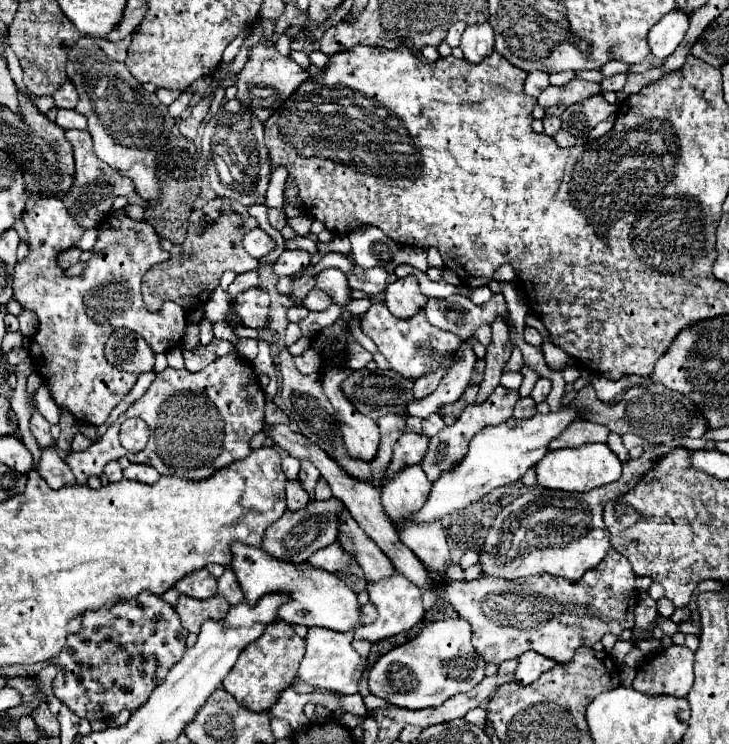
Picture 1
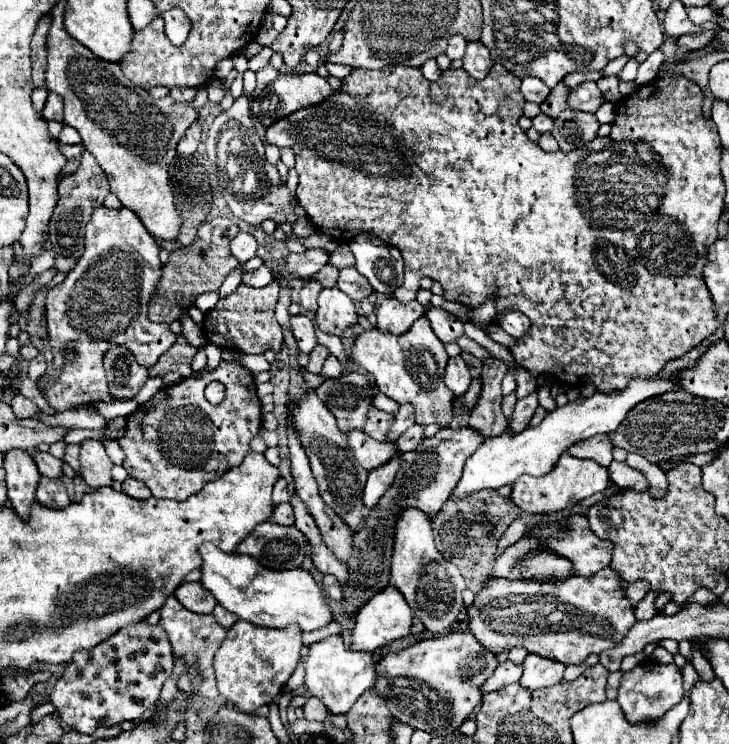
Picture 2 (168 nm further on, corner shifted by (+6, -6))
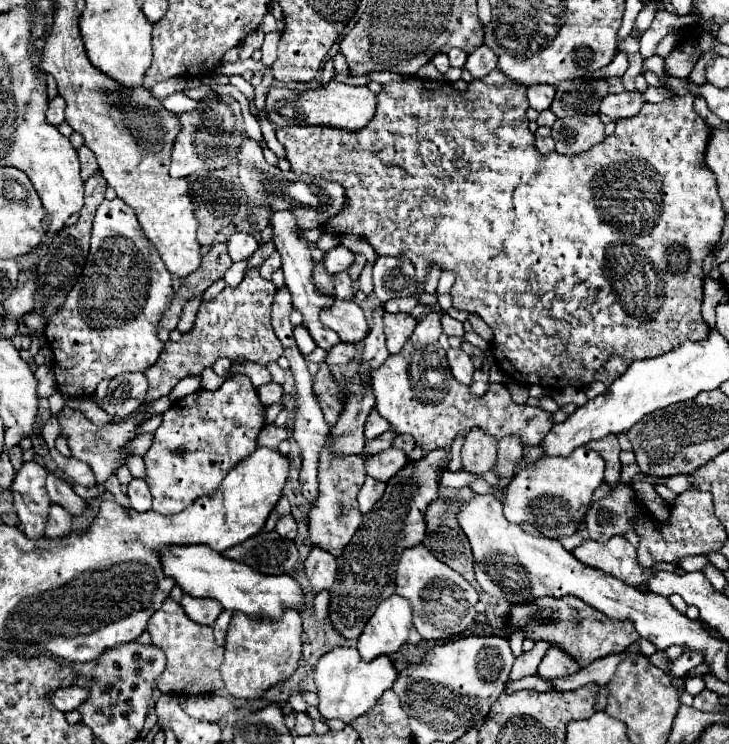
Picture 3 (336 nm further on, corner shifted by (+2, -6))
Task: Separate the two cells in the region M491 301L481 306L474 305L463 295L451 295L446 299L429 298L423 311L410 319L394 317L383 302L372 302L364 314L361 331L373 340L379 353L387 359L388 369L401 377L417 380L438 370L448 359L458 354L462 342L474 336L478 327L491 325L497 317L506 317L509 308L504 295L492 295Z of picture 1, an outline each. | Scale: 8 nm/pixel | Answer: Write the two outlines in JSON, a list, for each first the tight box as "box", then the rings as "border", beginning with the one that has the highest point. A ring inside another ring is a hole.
[{"box":[424,295,509,342],"border":[[[451,295],[446,299],[429,298],[424,308],[426,320],[434,328],[451,332],[454,336],[459,336],[462,342],[474,336],[474,333],[478,327],[482,325],[491,325],[494,319],[497,317],[506,317],[509,308],[507,302],[503,299],[504,295],[492,295],[491,301],[484,303],[481,306],[474,305],[469,298],[463,295]]]},{"box":[361,302,462,380],"border":[[[372,302],[364,314],[361,322],[361,331],[373,340],[379,353],[387,359],[388,369],[400,373],[401,377],[417,380],[438,370],[440,365],[446,364],[448,359],[458,354],[462,340],[451,332],[434,328],[426,320],[425,312],[419,311],[410,319],[394,317],[383,302]]]}]

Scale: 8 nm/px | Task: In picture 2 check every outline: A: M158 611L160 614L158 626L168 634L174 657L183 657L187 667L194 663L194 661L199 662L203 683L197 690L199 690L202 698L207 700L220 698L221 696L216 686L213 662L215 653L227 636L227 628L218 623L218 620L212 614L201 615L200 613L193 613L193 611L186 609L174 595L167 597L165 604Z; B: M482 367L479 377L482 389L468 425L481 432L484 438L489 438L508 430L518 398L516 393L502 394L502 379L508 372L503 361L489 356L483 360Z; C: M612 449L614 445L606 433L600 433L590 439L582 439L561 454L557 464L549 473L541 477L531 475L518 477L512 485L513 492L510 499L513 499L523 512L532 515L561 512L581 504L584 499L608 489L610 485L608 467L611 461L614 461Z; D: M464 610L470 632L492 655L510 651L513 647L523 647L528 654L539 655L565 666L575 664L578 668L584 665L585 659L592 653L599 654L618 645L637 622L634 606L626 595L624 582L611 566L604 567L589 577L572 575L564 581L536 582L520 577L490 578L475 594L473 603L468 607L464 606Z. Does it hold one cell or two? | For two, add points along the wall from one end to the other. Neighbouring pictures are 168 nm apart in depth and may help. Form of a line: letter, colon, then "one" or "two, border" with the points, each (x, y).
A: one
B: two, border (504, 396), (501, 399), (501, 411), (508, 424)
C: two, border (565, 452), (577, 457), (591, 458), (607, 468)
D: one

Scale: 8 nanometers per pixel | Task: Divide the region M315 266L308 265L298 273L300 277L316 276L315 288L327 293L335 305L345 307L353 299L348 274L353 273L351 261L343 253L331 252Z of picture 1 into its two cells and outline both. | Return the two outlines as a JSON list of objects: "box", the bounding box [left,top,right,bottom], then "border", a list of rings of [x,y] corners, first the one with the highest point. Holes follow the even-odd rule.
[{"box":[298,252,353,277],"border":[[[331,252],[322,257],[315,266],[308,265],[305,269],[301,269],[298,273],[300,277],[304,276],[316,276],[318,273],[323,271],[326,268],[339,268],[340,271],[343,271],[345,274],[353,273],[353,265],[351,261],[343,253]]]},{"box":[315,268,353,307],"border":[[[326,268],[316,275],[315,288],[327,293],[335,305],[345,307],[353,299],[348,275],[339,268]]]}]

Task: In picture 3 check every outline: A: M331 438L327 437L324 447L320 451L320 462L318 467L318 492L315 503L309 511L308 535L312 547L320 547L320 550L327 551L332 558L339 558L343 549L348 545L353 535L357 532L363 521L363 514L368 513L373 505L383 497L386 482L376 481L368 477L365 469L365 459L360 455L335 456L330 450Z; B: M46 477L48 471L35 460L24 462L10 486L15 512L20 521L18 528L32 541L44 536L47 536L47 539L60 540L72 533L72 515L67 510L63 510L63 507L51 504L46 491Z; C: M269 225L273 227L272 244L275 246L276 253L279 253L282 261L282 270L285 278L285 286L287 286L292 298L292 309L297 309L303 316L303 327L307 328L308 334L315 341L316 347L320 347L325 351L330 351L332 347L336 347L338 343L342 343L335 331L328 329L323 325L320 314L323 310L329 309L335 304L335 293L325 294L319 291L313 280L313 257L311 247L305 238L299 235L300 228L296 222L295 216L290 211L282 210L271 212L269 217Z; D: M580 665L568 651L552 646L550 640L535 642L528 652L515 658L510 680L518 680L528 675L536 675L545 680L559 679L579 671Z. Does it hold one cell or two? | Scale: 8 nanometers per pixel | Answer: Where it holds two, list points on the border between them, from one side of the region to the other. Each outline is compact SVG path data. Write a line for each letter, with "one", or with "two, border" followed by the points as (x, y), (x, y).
A: two, border (367, 476), (362, 482), (356, 497), (356, 503), (362, 514)
B: two, border (51, 504), (49, 506), (49, 518), (46, 521), (44, 535)
C: one
D: two, border (552, 646), (538, 664), (537, 673)

